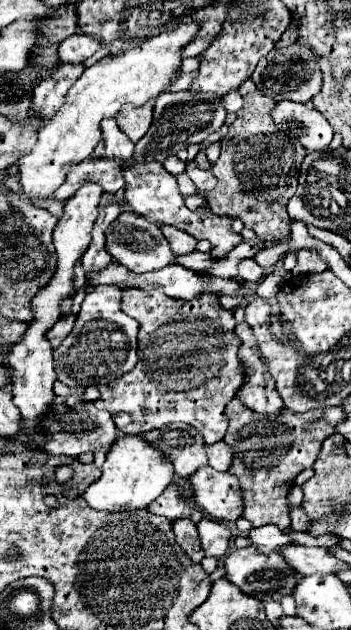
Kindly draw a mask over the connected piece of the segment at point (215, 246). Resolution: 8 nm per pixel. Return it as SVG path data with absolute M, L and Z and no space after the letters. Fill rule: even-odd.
M152 161L152 163L134 163L132 167L124 169L124 181L126 181L126 189L124 189L124 199L126 203L130 203L132 211L146 217L148 221L154 223L164 223L164 225L172 225L176 229L182 229L186 233L190 233L196 239L208 239L212 243L212 257L224 257L232 247L236 247L242 237L230 231L230 217L220 217L214 213L194 213L184 205L184 197L178 191L176 179L172 173L168 173L162 163Z

